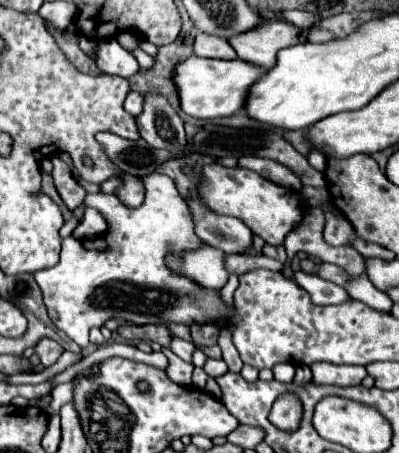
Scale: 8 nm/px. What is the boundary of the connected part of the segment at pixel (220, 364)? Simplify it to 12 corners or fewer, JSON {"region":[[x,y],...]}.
{"region":[[209,359],[205,373],[209,377],[225,375],[227,363]]}

